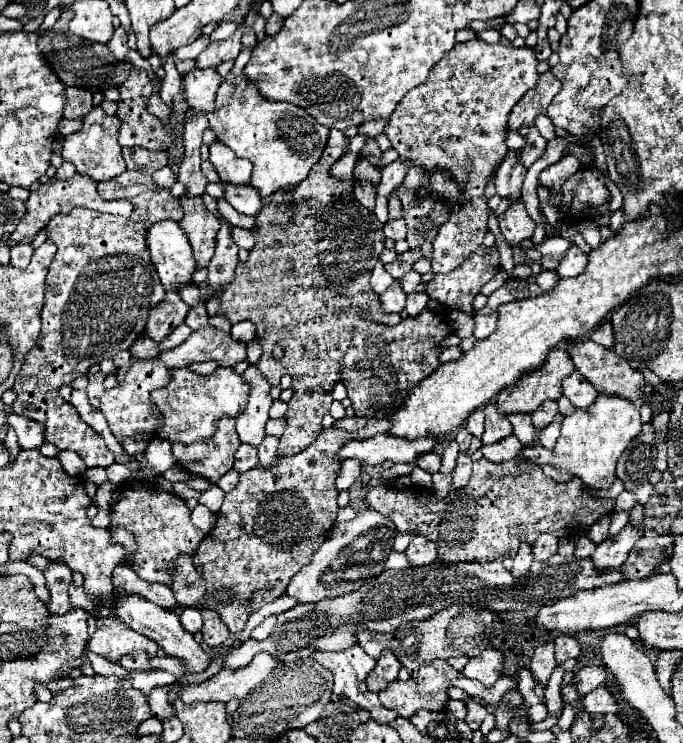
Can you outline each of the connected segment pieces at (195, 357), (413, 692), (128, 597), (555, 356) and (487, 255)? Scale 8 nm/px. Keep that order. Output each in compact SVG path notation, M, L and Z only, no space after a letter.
M208 323L194 331L182 345L172 351L164 351L158 357L162 357L162 361L172 369L186 367L194 361L224 361L226 367L232 367L246 359L246 343L232 339L230 333Z
M434 661L420 667L418 679L396 679L378 695L386 709L394 709L398 715L410 719L412 713L418 709L442 711L448 701L446 691L450 689L450 681L458 675L460 673L452 669L446 661Z
M118 591L118 607L116 607L116 613L118 613L118 619L122 619L130 629L154 639L168 655L174 655L178 659L182 659L186 663L186 671L188 673L202 673L208 669L210 665L210 657L208 653L196 643L196 639L186 633L186 629L182 629L182 623L178 619L176 613L172 611L166 611L154 603L150 603L148 599L136 595L136 593L124 593L124 591Z
M554 347L546 355L546 363L542 363L542 369L530 373L530 377L522 377L518 385L510 385L510 389L504 389L498 395L500 413L534 413L542 401L560 399L560 383L572 371L574 363L570 355L564 349Z
M478 247L468 259L462 261L462 265L458 265L450 273L434 275L426 285L426 295L430 299L440 301L442 305L446 305L450 309L458 309L462 313L474 315L474 307L472 307L474 297L480 293L480 287L484 283L488 283L498 271L500 271L500 255L498 255L496 247Z

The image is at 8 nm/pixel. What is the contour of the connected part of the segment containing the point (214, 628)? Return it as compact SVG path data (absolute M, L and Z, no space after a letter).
M204 609L202 617L204 617L204 627L202 627L204 643L210 649L222 647L230 637L230 631L228 631L226 623L220 619L220 615L216 611L210 611L210 609Z

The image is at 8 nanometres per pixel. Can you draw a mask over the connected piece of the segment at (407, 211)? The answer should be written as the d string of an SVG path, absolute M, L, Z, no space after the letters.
M410 167L404 183L398 187L398 197L404 207L404 219L408 225L408 245L418 249L424 241L434 241L440 227L448 221L450 209L438 197L416 199L414 189L428 183L428 173L422 167Z

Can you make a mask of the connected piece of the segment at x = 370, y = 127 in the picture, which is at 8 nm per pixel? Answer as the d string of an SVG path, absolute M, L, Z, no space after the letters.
M374 119L374 121L362 123L362 125L360 125L360 133L366 135L366 137L378 137L378 135L384 131L384 127L388 125L388 121L390 121L390 119Z

